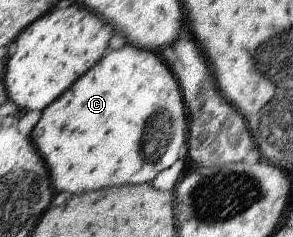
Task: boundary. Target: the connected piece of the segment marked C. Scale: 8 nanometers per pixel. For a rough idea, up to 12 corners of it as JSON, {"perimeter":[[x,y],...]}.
{"perimeter":[[110,50],[30,137],[58,191],[154,179],[188,110],[158,54]]}

